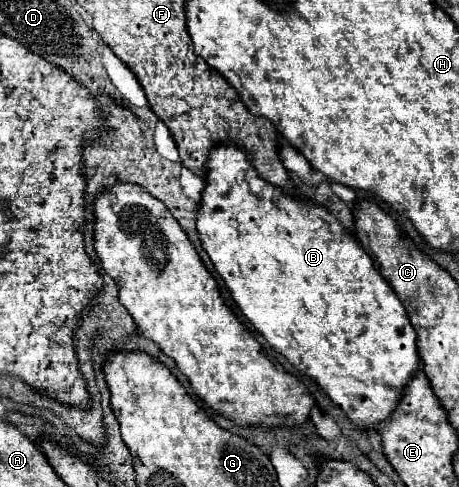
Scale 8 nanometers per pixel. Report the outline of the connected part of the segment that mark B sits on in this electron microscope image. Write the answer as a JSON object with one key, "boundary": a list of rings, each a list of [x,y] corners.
{"boundary":[[[237,146],[213,148],[213,154],[209,154],[207,170],[209,172],[207,172],[207,182],[205,182],[205,190],[203,190],[203,200],[201,200],[201,208],[197,212],[197,232],[199,232],[199,238],[201,238],[205,252],[209,254],[211,262],[215,264],[215,270],[219,272],[219,276],[225,280],[225,284],[227,284],[233,300],[237,302],[239,310],[243,312],[243,316],[255,326],[255,330],[281,356],[285,356],[299,372],[303,372],[305,376],[315,380],[325,390],[325,394],[333,400],[333,404],[337,404],[359,430],[367,432],[367,430],[377,428],[385,420],[389,420],[389,416],[393,416],[393,412],[397,410],[397,404],[401,402],[405,386],[421,370],[421,360],[419,360],[419,352],[417,352],[417,344],[415,344],[415,340],[417,340],[415,328],[409,324],[407,312],[405,312],[403,304],[399,302],[399,298],[395,296],[395,292],[391,290],[391,286],[385,284],[381,274],[375,270],[369,254],[359,246],[357,240],[353,240],[343,230],[343,226],[325,208],[321,208],[317,204],[309,204],[301,198],[291,198],[291,196],[283,194],[281,190],[277,190],[273,184],[265,182],[257,174],[257,170],[251,166],[245,152],[241,152]]]}

